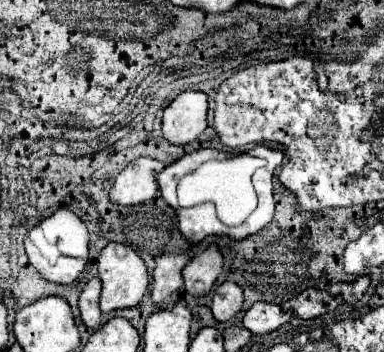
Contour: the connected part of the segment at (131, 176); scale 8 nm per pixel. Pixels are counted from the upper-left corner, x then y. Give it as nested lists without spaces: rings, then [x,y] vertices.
[[[140,157],[122,169],[110,191],[110,201],[118,205],[138,205],[152,199],[158,191],[156,175],[164,165],[150,157]]]

